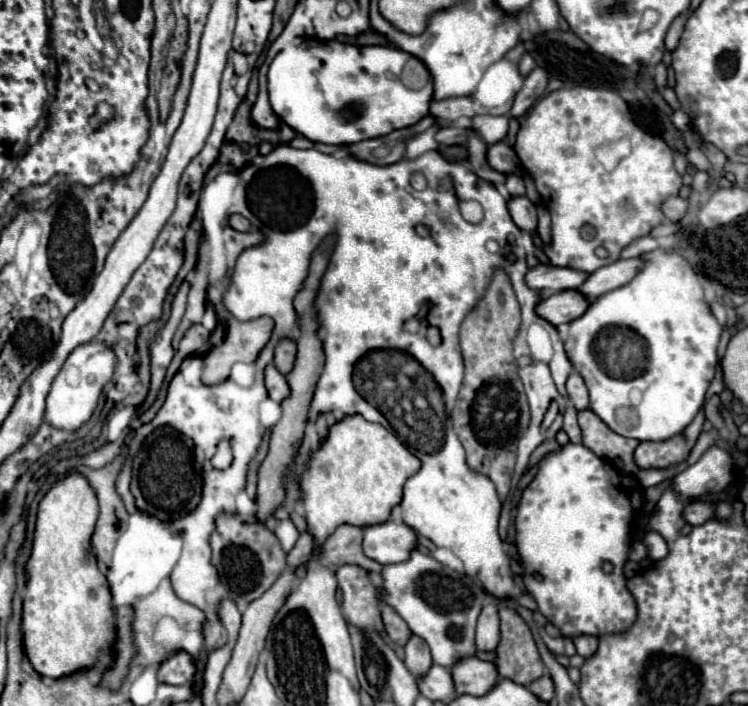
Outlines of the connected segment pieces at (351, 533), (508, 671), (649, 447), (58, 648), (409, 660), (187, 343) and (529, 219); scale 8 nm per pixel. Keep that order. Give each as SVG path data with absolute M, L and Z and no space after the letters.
M340 525L324 543L322 549L324 563L328 565L354 563L368 571L380 571L380 565L362 553L362 533L364 533L362 527Z
M498 605L500 613L500 643L496 647L494 665L500 677L512 679L520 685L530 685L544 675L544 663L538 655L534 637L522 617L506 607Z
M700 409L694 421L680 433L666 441L652 443L642 441L634 451L634 461L640 469L668 469L686 461L690 449L694 447L704 423L704 411Z
M78 471L68 473L62 481L56 481L38 505L32 553L24 567L26 595L22 611L22 639L24 639L24 651L32 667L44 677L58 679L80 669L90 669L98 661L102 647L112 639L110 589L106 577L100 573L96 565L96 557L90 547L90 535L94 533L96 519L98 519L98 497L88 479Z
M412 635L408 639L408 643L404 645L404 649L406 649L404 663L414 677L420 677L422 673L426 673L430 669L432 657L430 657L430 649L424 639L420 639L418 635Z
M192 325L180 339L174 363L180 363L188 355L194 355L198 349L202 349L208 343L208 337L210 337L210 331L206 331L202 325Z
M510 197L508 199L508 211L510 211L510 215L512 215L512 221L520 227L520 229L524 229L524 231L528 231L528 233L532 233L532 231L536 231L536 207L532 205L532 201L528 199L528 197Z

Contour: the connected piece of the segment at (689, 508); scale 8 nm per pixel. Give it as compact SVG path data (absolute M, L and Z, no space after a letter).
M694 501L694 503L686 503L684 507L684 521L690 525L702 525L704 521L712 519L714 515L714 505L710 503L702 503L702 501Z

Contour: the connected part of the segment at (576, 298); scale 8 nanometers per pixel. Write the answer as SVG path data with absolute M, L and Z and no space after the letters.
M560 291L546 299L540 299L536 305L536 315L546 319L552 325L570 323L578 315L582 315L588 307L588 301L578 291Z

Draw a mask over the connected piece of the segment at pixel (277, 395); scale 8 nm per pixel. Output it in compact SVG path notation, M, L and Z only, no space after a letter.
M272 363L266 365L266 369L264 369L264 383L266 383L266 389L268 389L268 397L274 399L276 403L286 399L288 393L290 393L286 377Z

